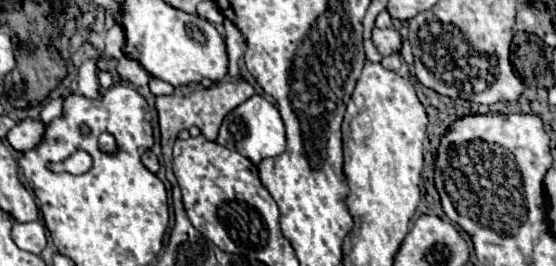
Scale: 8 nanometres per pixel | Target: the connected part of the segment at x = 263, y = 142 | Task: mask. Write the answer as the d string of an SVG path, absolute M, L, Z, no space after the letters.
M252 95L248 101L240 103L236 109L232 109L220 127L218 143L242 153L252 163L260 163L262 157L276 157L286 149L286 135L284 135L284 123L280 119L280 113L276 105L272 105L262 95Z

